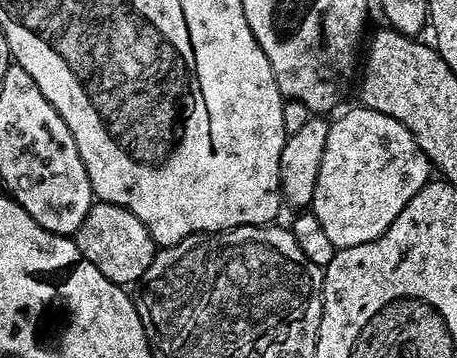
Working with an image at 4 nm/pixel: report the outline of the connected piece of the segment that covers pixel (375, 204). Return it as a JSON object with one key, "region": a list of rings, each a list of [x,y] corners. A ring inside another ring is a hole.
{"region":[[[355,107],[349,113],[344,113],[335,122],[334,120],[328,126],[328,134],[326,135],[326,151],[322,155],[322,167],[318,171],[318,183],[314,187],[314,199],[310,206],[310,213],[316,216],[316,221],[320,224],[320,229],[324,232],[326,240],[336,249],[345,249],[346,247],[354,247],[358,243],[366,243],[372,241],[378,235],[382,235],[382,231],[386,231],[386,227],[390,227],[390,223],[394,223],[394,219],[398,219],[398,215],[402,211],[402,207],[406,207],[406,203],[410,203],[410,199],[414,199],[414,195],[418,195],[418,191],[430,180],[430,162],[426,154],[418,147],[418,143],[414,139],[414,135],[402,123],[398,123],[398,119],[394,119],[390,115],[382,115],[373,109],[363,107]]]}

